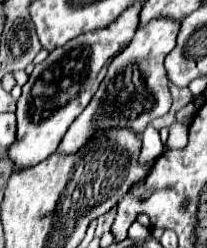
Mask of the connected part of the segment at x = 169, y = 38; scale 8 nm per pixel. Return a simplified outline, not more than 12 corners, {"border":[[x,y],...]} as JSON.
{"border":[[153,18],[111,60],[57,152],[169,112],[163,62],[181,20]]}

